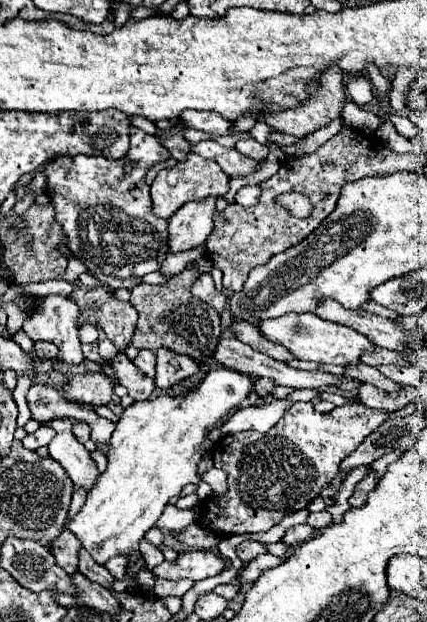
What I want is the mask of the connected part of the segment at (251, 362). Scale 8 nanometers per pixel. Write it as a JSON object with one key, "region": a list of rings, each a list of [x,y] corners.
{"region":[[[236,337],[232,339],[220,339],[218,347],[216,347],[216,355],[214,355],[222,365],[230,367],[230,369],[238,369],[240,373],[248,373],[250,377],[266,377],[270,381],[274,381],[276,385],[284,385],[284,387],[292,387],[292,389],[324,389],[328,385],[336,385],[342,383],[346,377],[344,375],[330,375],[330,373],[322,373],[322,371],[298,371],[288,367],[282,361],[276,361],[264,353],[258,353],[254,349],[250,349],[250,345],[244,345],[242,341],[238,341]]]}

